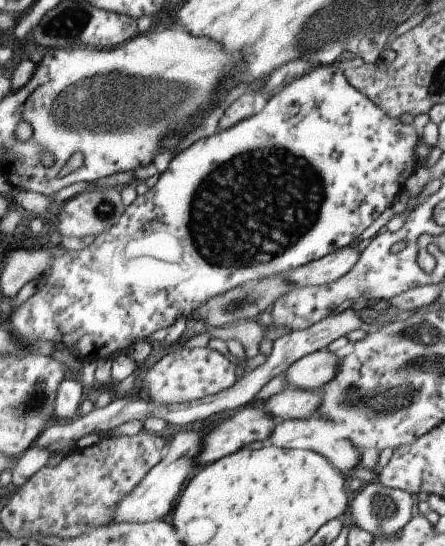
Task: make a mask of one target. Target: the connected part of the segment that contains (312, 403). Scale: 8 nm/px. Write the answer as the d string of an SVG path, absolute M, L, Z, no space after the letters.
M283 388L282 392L269 398L263 407L276 421L309 419L321 402L321 394L305 390Z

